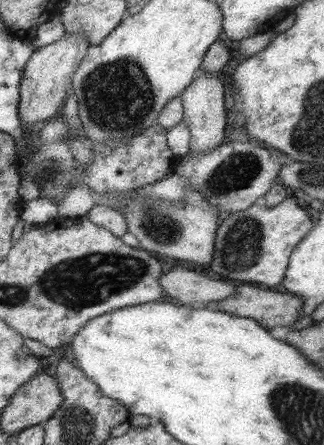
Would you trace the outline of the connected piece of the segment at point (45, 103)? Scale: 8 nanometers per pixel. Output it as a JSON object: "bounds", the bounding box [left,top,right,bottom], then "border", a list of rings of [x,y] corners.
{"bounds":[20,33,90,127],"border":[[[68,33],[55,43],[39,48],[25,68],[21,80],[20,118],[23,127],[36,122],[52,120],[56,113],[60,114],[68,98],[81,62],[84,60],[90,46],[89,38],[84,33]]]}

